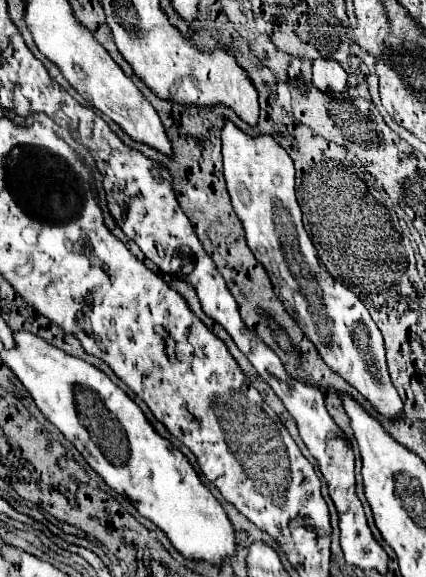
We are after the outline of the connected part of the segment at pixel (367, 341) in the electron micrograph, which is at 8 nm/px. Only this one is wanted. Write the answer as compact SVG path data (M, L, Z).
M226 120L222 128L222 156L224 156L224 180L226 190L230 194L230 202L234 206L236 216L242 222L242 228L246 232L246 242L252 254L258 258L258 262L264 266L264 270L270 276L270 282L274 286L274 294L284 304L284 310L290 312L290 316L298 322L302 332L310 342L314 342L314 348L318 350L320 358L334 370L338 376L342 376L352 388L356 388L370 404L372 408L390 420L402 420L404 418L404 402L394 388L388 366L386 366L386 354L384 354L384 340L370 318L366 306L360 302L360 298L348 290L344 284L336 282L326 266L320 262L318 252L306 234L302 226L302 210L294 196L294 164L290 156L274 142L272 136L258 136L250 138L242 130L238 130L230 120Z

